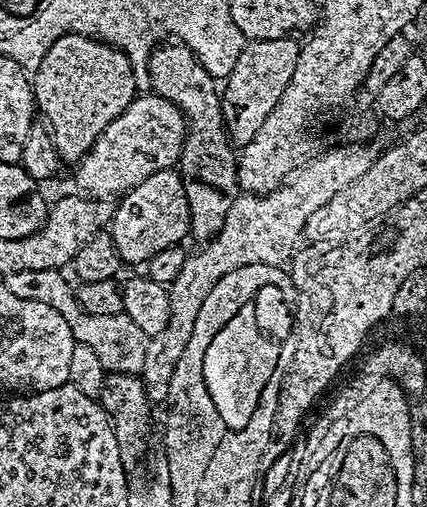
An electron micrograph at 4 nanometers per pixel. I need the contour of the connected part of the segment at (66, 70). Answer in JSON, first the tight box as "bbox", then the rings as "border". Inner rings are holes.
{"bbox":[32,33,139,161],"border":[[[62,33],[52,40],[44,57],[36,60],[37,72],[32,72],[33,97],[41,111],[57,153],[62,160],[69,161],[92,150],[97,138],[107,129],[107,125],[116,118],[133,100],[139,91],[139,81],[133,76],[133,66],[120,47],[104,42],[84,33]]]}

